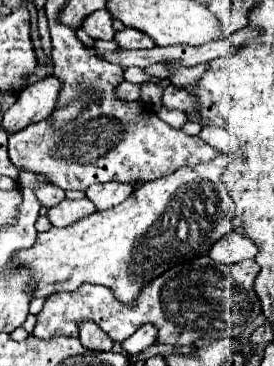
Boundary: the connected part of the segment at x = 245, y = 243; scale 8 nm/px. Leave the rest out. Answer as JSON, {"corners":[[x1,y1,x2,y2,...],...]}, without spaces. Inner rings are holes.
{"corners":[[232,230,210,248,208,256,216,262,222,262,222,264,236,264,236,262,254,258,256,254,258,254,256,244,250,238]]}

